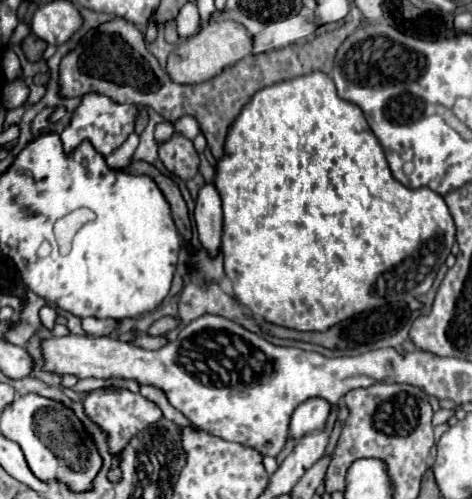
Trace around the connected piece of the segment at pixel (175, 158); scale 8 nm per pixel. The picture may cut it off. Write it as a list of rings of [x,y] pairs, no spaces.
[[[174,133],[168,141],[160,143],[158,155],[160,155],[160,161],[164,163],[164,167],[172,175],[176,175],[184,181],[192,179],[198,173],[198,163],[200,163],[198,153],[196,153],[192,141],[186,139],[182,133]]]

